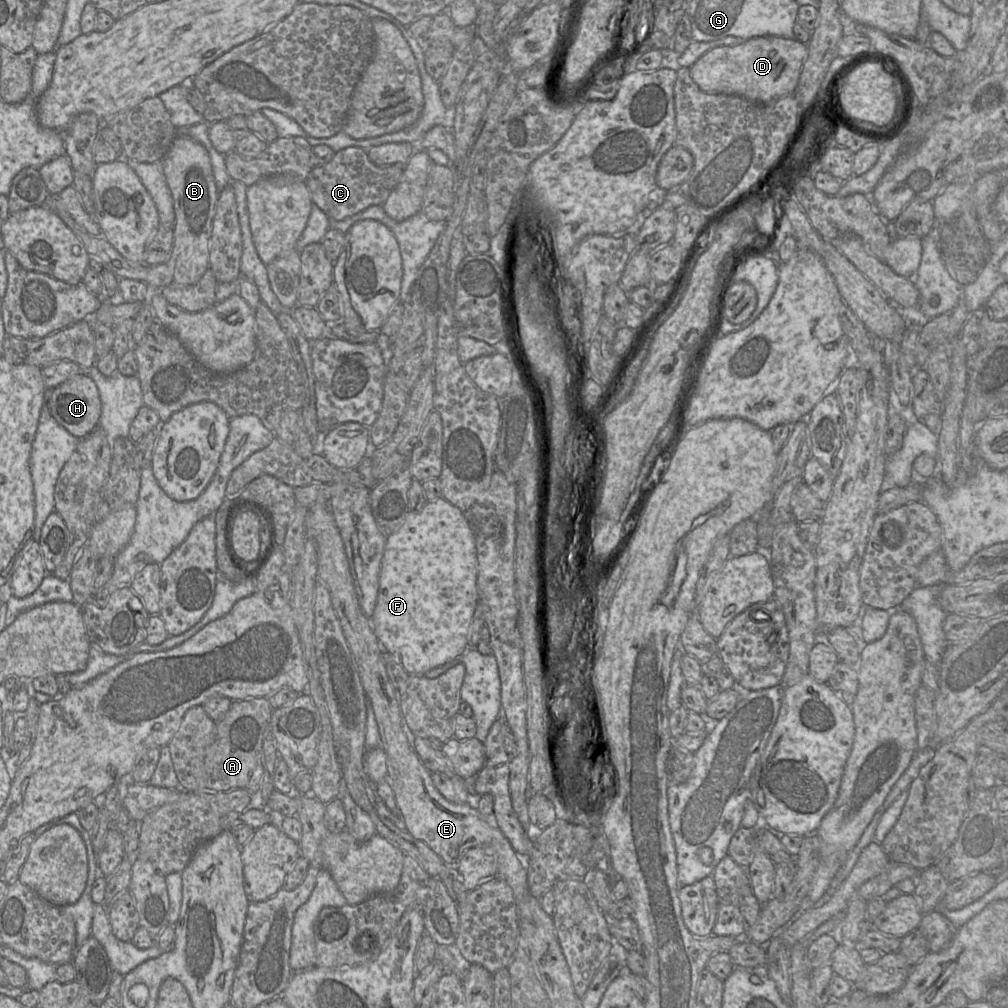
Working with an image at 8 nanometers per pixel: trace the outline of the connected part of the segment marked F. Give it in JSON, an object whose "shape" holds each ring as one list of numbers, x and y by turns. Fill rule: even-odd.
{"shape":[[443,497,427,501,418,512,408,511,397,530,386,538,371,623,384,649,397,658,409,675,424,675,467,649,468,628,478,604,477,564,475,538,467,519]]}

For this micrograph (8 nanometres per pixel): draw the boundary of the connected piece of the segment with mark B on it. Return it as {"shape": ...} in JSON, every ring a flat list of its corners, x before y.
{"shape":[[184,135,176,136,162,162,166,181,172,194,176,218,172,254,163,264,129,263,103,235,93,236,79,225,69,214,58,195,49,195,43,204,55,212,74,232,84,244,89,255,100,259,118,278,139,280,146,283,151,289,159,290,169,285,194,285,210,268,210,239,219,198,209,153,197,141]]}

